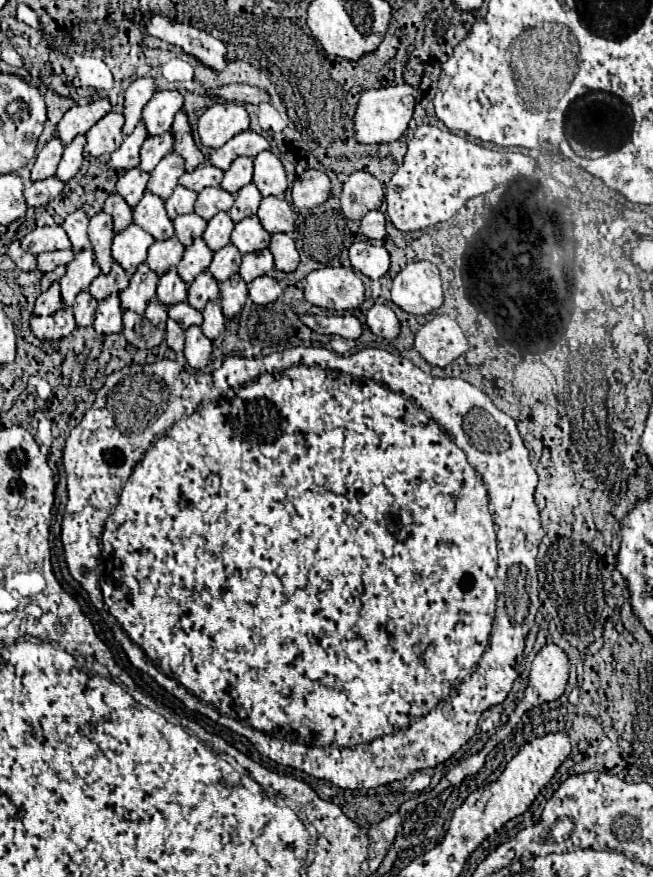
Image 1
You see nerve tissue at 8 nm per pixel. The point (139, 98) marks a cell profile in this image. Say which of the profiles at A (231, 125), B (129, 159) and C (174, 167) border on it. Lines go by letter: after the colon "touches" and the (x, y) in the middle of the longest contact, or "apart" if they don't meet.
A: apart
B: touches (133, 129)
C: apart

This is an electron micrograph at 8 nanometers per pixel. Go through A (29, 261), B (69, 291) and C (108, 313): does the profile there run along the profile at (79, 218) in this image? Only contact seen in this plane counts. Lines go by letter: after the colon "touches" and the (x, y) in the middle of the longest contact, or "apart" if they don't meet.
A: apart
B: touches (82, 249)
C: apart

